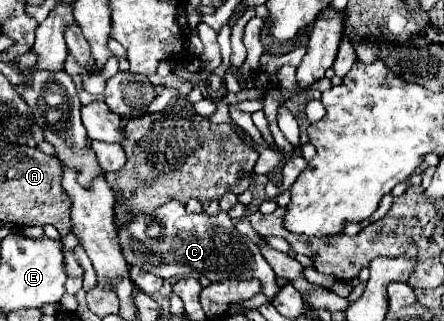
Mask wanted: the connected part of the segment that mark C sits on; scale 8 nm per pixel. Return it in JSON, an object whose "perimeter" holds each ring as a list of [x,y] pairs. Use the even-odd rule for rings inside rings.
{"perimeter":[[[174,200],[154,210],[154,218],[138,216],[134,222],[128,222],[128,226],[122,226],[120,246],[130,266],[138,266],[160,278],[186,278],[186,276],[194,278],[206,276],[210,280],[258,278],[262,280],[264,286],[262,294],[268,296],[270,300],[280,290],[276,286],[276,274],[260,254],[260,248],[234,228],[234,222],[226,212],[220,212],[218,216],[208,216],[206,212],[190,214],[186,212],[182,202]],[[184,216],[194,216],[194,226],[192,218],[188,218],[186,222]]]}

